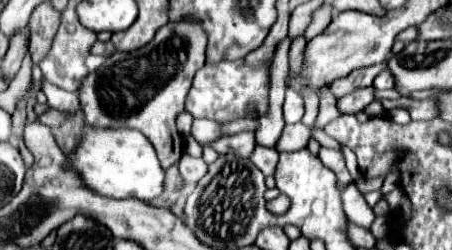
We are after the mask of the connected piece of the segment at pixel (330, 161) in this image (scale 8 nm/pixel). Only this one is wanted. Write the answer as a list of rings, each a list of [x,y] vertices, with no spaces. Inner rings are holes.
[[[321,149],[319,151],[318,157],[321,157],[323,165],[329,167],[335,175],[337,175],[337,181],[339,181],[339,189],[343,189],[351,177],[349,177],[349,171],[345,167],[345,159],[343,159],[343,153],[339,151],[333,151],[333,149]]]

